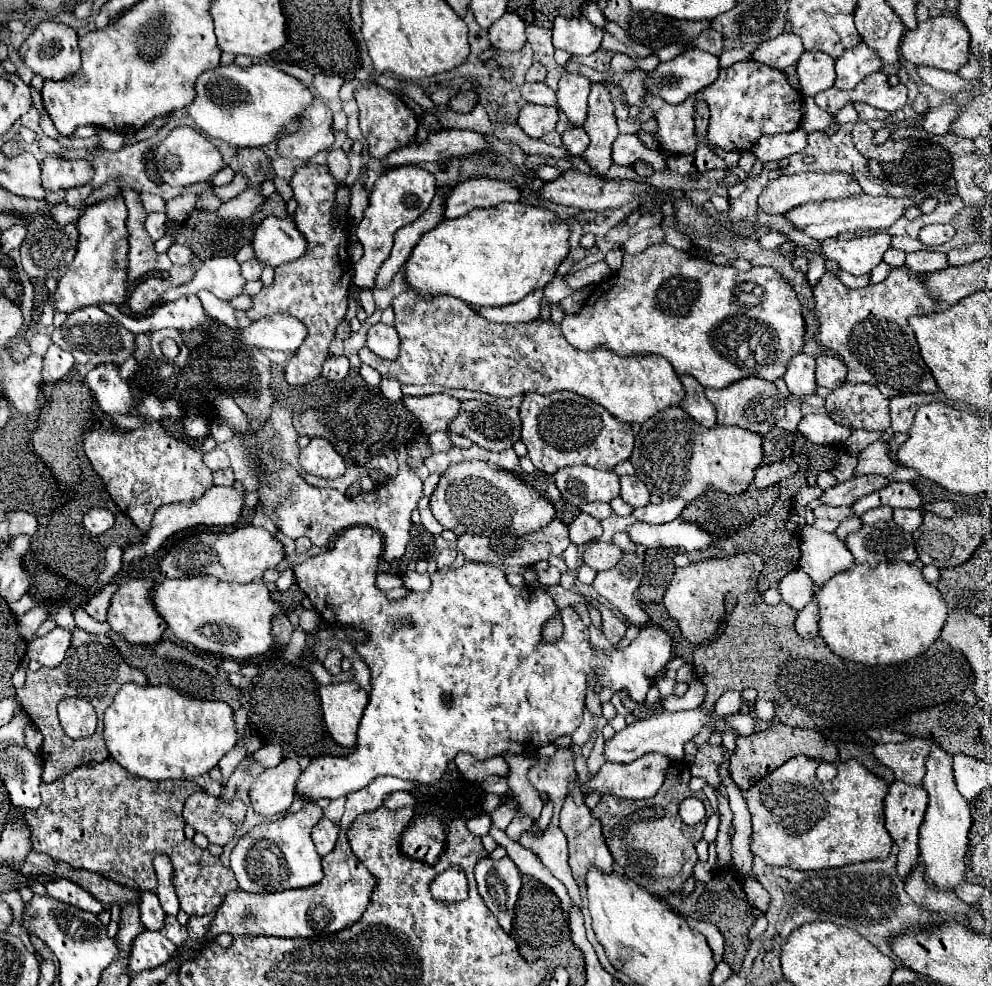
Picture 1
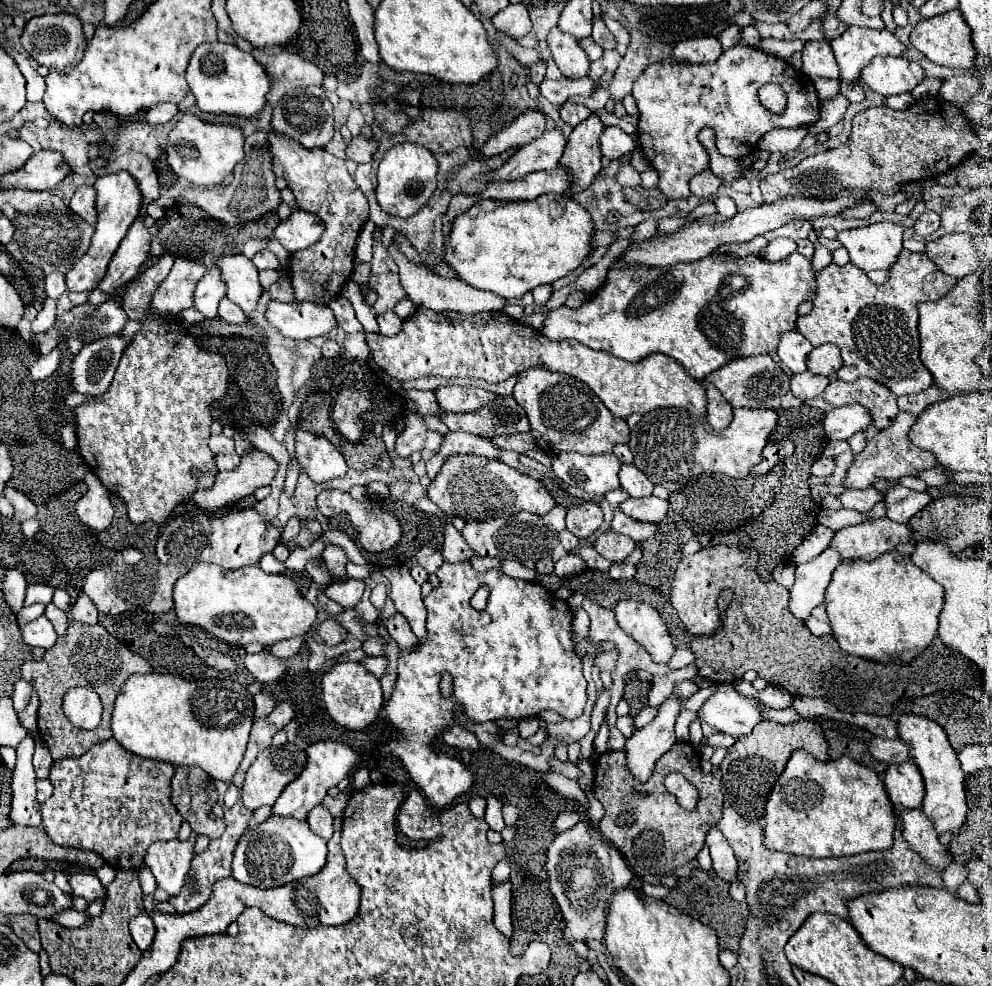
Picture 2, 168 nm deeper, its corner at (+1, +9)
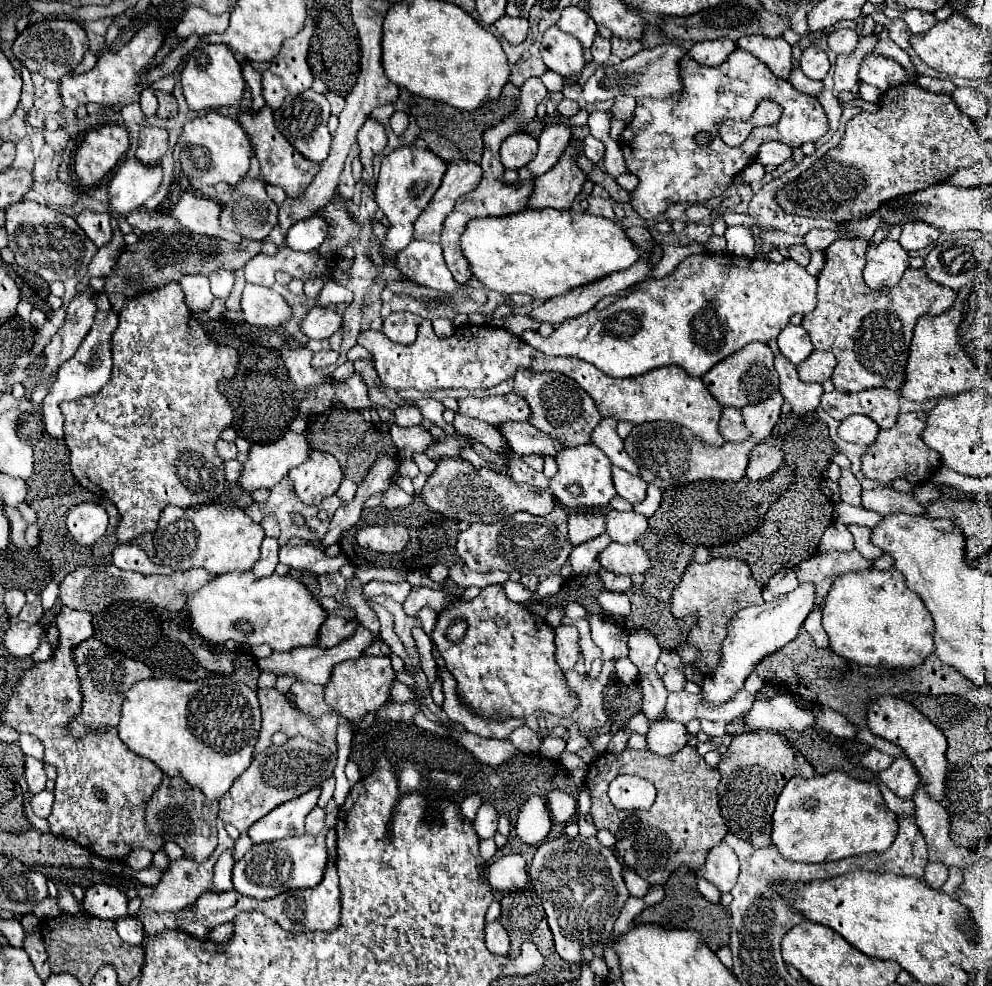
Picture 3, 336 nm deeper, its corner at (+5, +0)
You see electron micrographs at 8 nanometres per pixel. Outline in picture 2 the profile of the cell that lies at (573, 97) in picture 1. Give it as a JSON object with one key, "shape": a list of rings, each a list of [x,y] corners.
{"shape":[[[558,27],[550,29],[548,37],[548,47],[552,51],[552,57],[558,65],[558,69],[568,77],[568,79],[582,79],[588,75],[588,57],[580,43],[570,35],[560,31]]]}

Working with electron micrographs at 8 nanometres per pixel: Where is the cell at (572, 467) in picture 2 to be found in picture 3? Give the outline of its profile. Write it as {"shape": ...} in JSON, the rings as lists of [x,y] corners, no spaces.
{"shape":[[[584,444],[578,448],[566,448],[560,454],[556,454],[556,462],[558,462],[558,472],[550,480],[550,488],[562,504],[566,504],[570,508],[606,506],[616,496],[614,482],[612,482],[612,462],[594,444]]]}

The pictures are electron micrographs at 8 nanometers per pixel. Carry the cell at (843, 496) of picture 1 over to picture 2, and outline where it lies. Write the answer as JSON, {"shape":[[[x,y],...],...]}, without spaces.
{"shape":[[[898,413],[896,421],[890,427],[878,431],[866,443],[864,451],[858,453],[858,455],[854,455],[854,461],[852,461],[852,465],[850,465],[848,473],[846,473],[844,485],[848,489],[866,489],[876,479],[892,479],[892,481],[898,481],[904,475],[918,475],[920,471],[934,467],[936,465],[936,457],[932,453],[928,453],[926,449],[914,447],[914,443],[910,443],[910,439],[908,439],[908,431],[914,425],[914,421],[916,421],[916,415]]]}

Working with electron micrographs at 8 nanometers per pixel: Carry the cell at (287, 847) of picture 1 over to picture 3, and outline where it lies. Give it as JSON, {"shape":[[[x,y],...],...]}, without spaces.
{"shape":[[[298,836],[274,842],[260,842],[250,848],[232,868],[234,888],[250,898],[268,900],[286,890],[316,886],[326,870],[326,842],[324,836]]]}

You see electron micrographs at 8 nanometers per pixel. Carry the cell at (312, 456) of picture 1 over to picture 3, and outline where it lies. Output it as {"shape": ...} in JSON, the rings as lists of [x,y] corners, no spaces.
{"shape":[[[312,450],[304,464],[300,464],[300,466],[290,470],[288,478],[292,480],[296,494],[298,494],[298,498],[304,504],[320,504],[326,496],[330,496],[330,494],[334,494],[338,490],[338,486],[342,482],[342,470],[340,470],[338,460],[332,454],[326,454],[326,452],[320,452],[320,450]]]}

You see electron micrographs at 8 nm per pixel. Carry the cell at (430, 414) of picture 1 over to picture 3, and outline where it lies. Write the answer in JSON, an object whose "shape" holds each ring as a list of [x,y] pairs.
{"shape":[[[510,392],[508,396],[458,400],[456,414],[476,418],[476,420],[482,420],[486,424],[496,426],[506,420],[520,420],[520,422],[528,420],[530,408],[526,406],[526,402],[518,394]]]}

